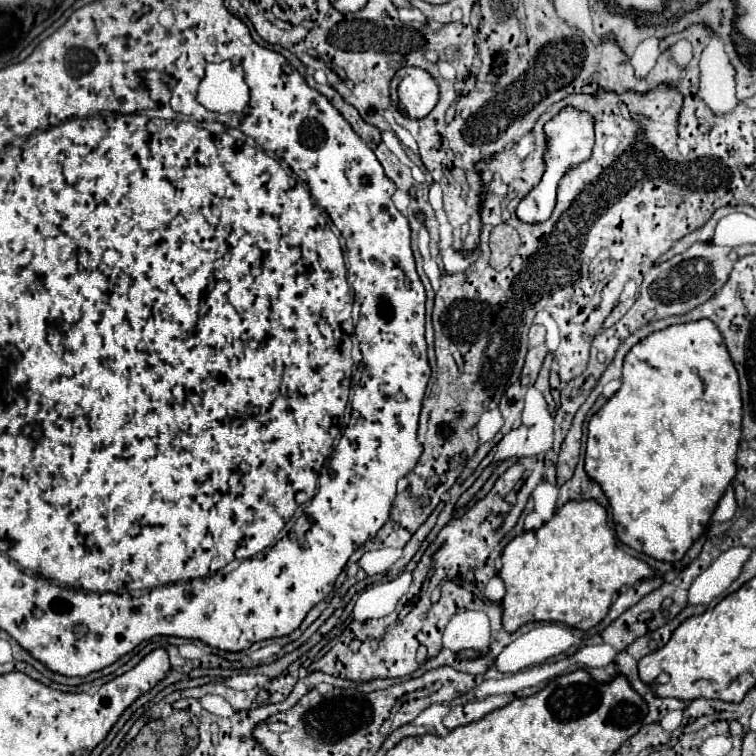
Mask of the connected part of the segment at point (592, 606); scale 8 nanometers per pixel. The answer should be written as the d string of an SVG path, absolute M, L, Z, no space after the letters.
M595 500L567 502L539 530L515 536L505 546L501 562L503 566L499 570L499 578L505 582L505 596L501 600L501 606L503 628L507 632L515 632L527 622L561 622L571 628L589 630L607 616L607 610L613 602L613 594L617 594L621 586L633 586L639 580L655 576L655 570L647 562L627 556L623 550L617 548L614 531L607 524L607 512Z

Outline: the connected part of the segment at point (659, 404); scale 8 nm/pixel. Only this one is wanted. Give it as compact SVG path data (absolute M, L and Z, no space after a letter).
M697 320L697 322L687 322L687 324L677 324L669 326L665 330L653 332L639 344L631 348L631 352L625 356L623 364L623 386L621 390L591 418L589 422L589 434L587 434L587 452L585 452L585 472L589 478L593 478L601 490L605 492L609 506L613 510L613 522L615 522L615 532L617 538L631 546L637 552L643 552L651 558L663 560L663 562L677 562L685 556L685 552L691 548L691 544L703 534L705 524L709 522L717 502L725 494L727 486L735 478L737 466L735 466L735 456L737 456L737 446L741 440L742 425L742 399L739 394L739 382L735 374L735 366L731 362L731 356L727 354L727 348L723 344L723 336L719 334L717 326L707 320Z

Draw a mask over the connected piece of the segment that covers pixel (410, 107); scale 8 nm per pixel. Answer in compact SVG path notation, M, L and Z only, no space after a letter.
M407 66L391 80L391 100L401 114L425 118L439 100L439 86L427 70Z

